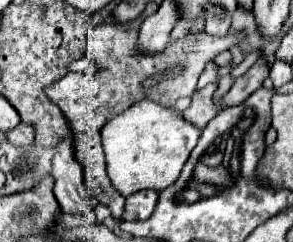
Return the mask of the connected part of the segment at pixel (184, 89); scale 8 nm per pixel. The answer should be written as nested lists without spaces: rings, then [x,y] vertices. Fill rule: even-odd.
[[[100,24],[92,30],[86,44],[86,58],[98,66],[98,72],[94,76],[82,76],[82,72],[68,72],[66,76],[62,76],[60,80],[56,80],[52,86],[46,88],[46,96],[62,110],[62,114],[70,122],[74,156],[84,170],[86,190],[104,190],[96,194],[98,202],[106,204],[114,218],[122,216],[124,196],[116,192],[116,188],[110,184],[110,178],[106,174],[104,148],[100,142],[102,126],[142,98],[148,98],[162,106],[172,108],[178,98],[192,96],[192,92],[196,90],[198,76],[204,70],[204,64],[210,62],[218,52],[228,50],[232,44],[236,44],[234,36],[216,38],[202,32],[200,36],[190,36],[190,38],[170,42],[158,54],[146,54],[144,50],[138,50],[138,30],[122,30],[122,28],[116,28],[114,24]],[[172,66],[180,66],[182,68],[180,74],[166,76],[154,86],[142,86],[146,78],[160,76]]]

